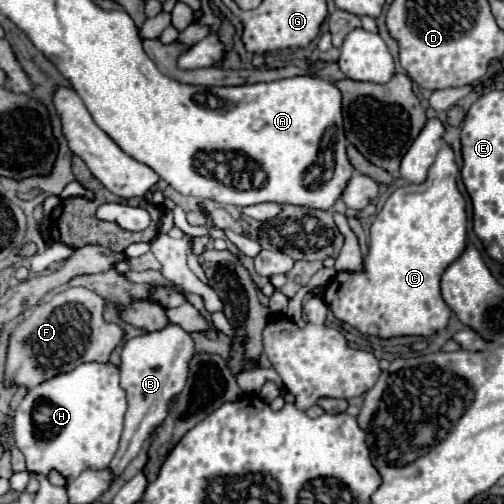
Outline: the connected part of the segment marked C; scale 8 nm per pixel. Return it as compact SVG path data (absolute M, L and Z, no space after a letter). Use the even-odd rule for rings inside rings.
M449 146L439 150L435 164L429 168L423 184L397 188L377 214L371 226L369 252L363 258L363 268L357 272L339 272L323 290L323 300L331 308L337 320L353 326L361 334L377 338L397 336L433 336L443 330L449 322L451 308L445 304L439 292L439 278L445 268L459 258L465 250L467 236L467 214L465 200L457 190L457 164L455 154Z

